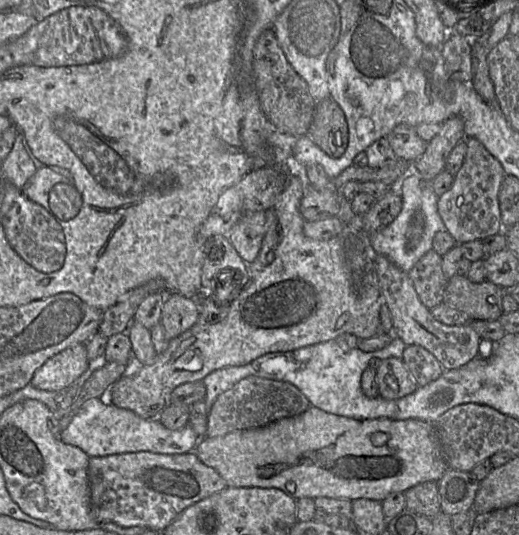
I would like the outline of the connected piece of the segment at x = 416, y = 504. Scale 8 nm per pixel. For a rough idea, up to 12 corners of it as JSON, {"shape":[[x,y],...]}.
{"shape":[[437,482],[404,492],[408,510],[433,518],[440,511]]}

